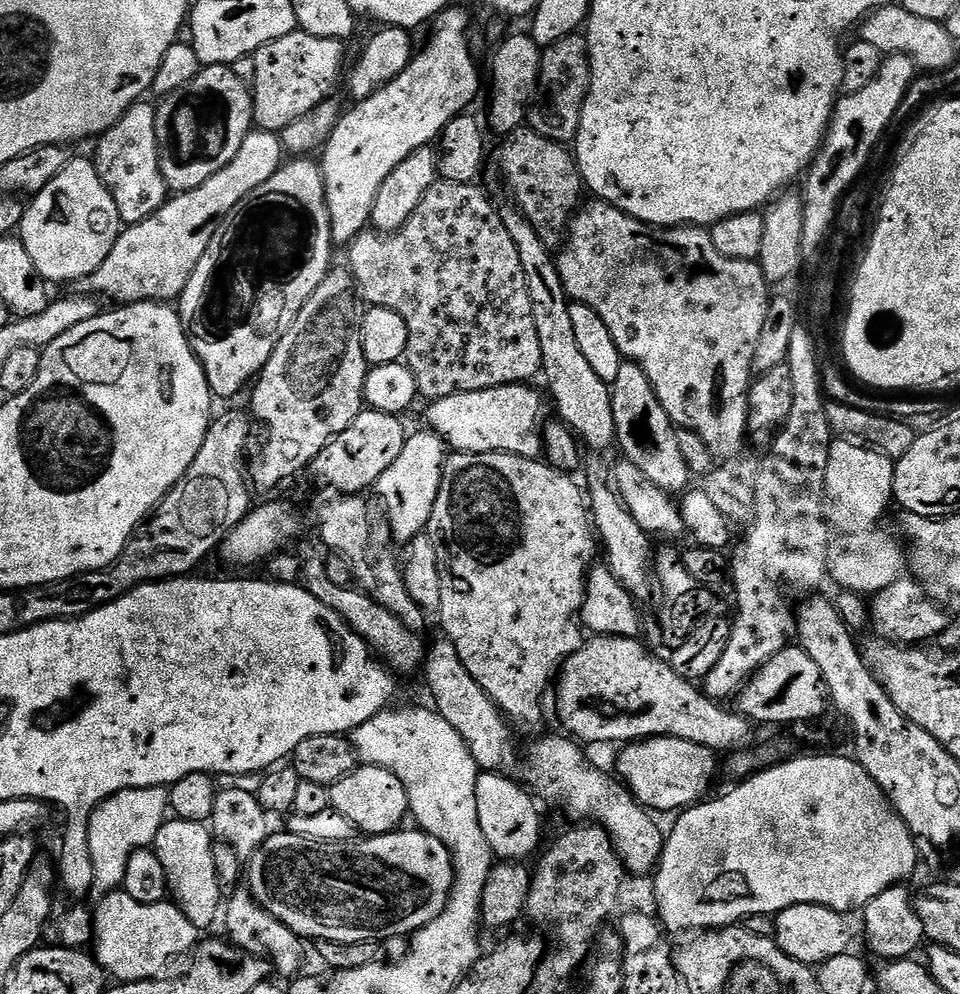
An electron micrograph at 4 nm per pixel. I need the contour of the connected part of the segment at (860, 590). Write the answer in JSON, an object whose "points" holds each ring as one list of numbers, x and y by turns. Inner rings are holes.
{"points":[[873,530,849,536,837,535,828,548,828,576,845,592,854,592,865,598,894,586,905,579,910,568,910,556,896,536]]}

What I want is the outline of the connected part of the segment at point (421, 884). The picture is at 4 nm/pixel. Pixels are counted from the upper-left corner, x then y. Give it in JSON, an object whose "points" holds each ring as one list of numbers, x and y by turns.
{"points":[[397,830,387,832,384,836,360,838,347,844,315,844,313,840,303,840,297,836,287,834,279,834,280,836,276,836,276,834,269,835,268,841,251,857,252,869,249,872,247,869,246,872,246,884,247,880,249,884,247,884,247,887,252,893,252,898,258,901,271,916,278,918,278,922,282,922,290,931,308,942,311,942,311,940,313,942,329,940,330,942,342,942,343,944,367,944,369,942,381,942,380,940,392,940,395,936,411,937,418,929,426,927,430,922,434,922,434,918,438,918,438,914,442,914,442,910,446,910,456,875,452,869,452,855,442,841,434,838,428,832,419,830,404,831]]}

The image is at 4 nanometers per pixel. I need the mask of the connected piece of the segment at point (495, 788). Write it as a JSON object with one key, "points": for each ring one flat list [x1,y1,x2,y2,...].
{"points":[[481,771,480,777,478,778,478,822,482,826,482,834,486,834,486,842,490,842,492,847,493,857,499,858,504,862,524,862,527,861,527,856,535,850,536,847,540,844,540,812,536,807,538,807,537,801,533,799,530,795,527,787,521,786,519,783,515,784,514,781,508,777,508,774,501,774,500,772,485,772]]}

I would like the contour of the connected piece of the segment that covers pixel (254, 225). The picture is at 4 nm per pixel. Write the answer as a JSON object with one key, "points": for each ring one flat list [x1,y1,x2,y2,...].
{"points":[[292,158,281,164,270,182,262,182,258,190,251,192,217,226,210,246,206,246,206,254,202,254,198,266,194,266,194,274,190,274,190,282,186,282,186,290,180,295,180,320,217,401,234,399,259,377,278,342,282,342,290,326,294,326,294,318,298,318,310,294,318,290,333,267,334,245,326,206,324,169,312,160,315,159]]}

